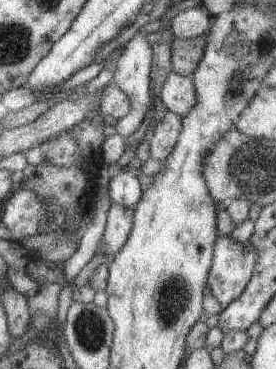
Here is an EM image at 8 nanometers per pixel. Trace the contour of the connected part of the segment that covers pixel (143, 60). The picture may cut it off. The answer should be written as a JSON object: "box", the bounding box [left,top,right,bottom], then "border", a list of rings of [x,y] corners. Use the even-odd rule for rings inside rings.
{"box":[111,31,153,142],"border":[[[137,31],[127,41],[123,51],[121,51],[121,55],[117,57],[117,65],[115,65],[115,73],[113,73],[113,79],[111,81],[129,97],[129,103],[131,103],[129,113],[125,117],[118,119],[114,126],[116,134],[123,137],[125,142],[127,142],[127,137],[139,127],[143,115],[151,107],[153,101],[152,95],[149,93],[152,46],[145,37],[147,37],[147,34]]]}

